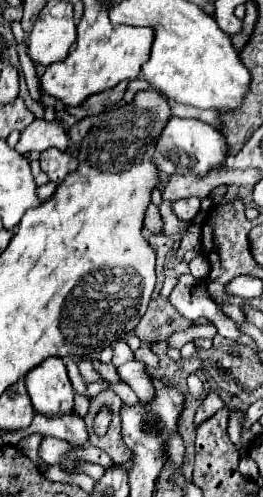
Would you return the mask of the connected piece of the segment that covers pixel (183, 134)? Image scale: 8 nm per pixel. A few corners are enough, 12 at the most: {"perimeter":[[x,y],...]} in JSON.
{"perimeter":[[169,118],[153,164],[201,176],[225,162],[225,140],[193,118]]}

